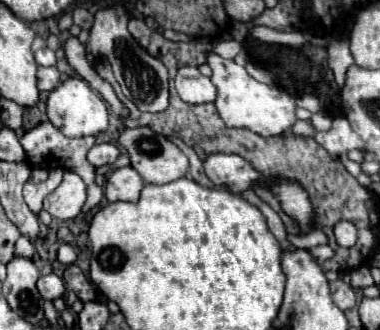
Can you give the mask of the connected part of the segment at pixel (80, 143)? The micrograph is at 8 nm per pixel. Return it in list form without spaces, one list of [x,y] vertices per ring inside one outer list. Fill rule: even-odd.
[[[43,121],[43,123],[39,123],[37,127],[25,131],[25,133],[21,135],[19,143],[21,143],[23,149],[25,149],[25,161],[27,161],[29,167],[33,165],[33,167],[39,167],[39,169],[49,169],[49,161],[55,161],[59,167],[75,171],[75,173],[85,181],[85,185],[89,187],[89,189],[87,189],[87,191],[89,191],[89,197],[87,197],[87,203],[85,203],[85,209],[83,209],[83,211],[89,211],[91,207],[95,207],[95,205],[101,201],[103,189],[95,185],[95,167],[87,161],[87,151],[95,145],[95,137],[69,139],[69,137],[65,137],[63,133],[59,133],[49,121]]]

